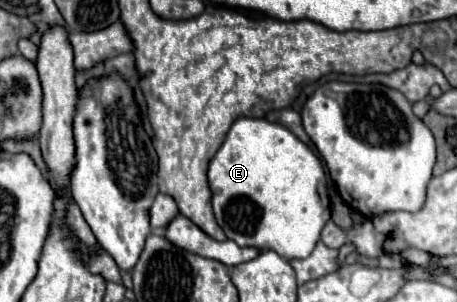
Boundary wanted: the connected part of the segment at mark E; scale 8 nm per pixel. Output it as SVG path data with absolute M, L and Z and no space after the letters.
M240 117L234 121L234 125L230 127L222 147L218 149L218 153L212 157L210 165L208 165L208 185L210 185L210 191L212 191L212 211L214 211L214 219L216 223L220 225L220 229L226 233L228 239L236 241L240 247L254 247L254 249L260 249L260 251L266 251L266 249L272 249L276 251L280 257L284 257L286 261L292 261L292 259L306 259L312 251L314 251L314 245L318 243L320 239L320 231L322 227L326 225L326 221L330 221L330 203L328 203L328 193L326 193L326 175L324 175L324 169L322 169L322 163L320 159L314 155L314 151L304 145L294 133L290 133L286 127L278 125L278 123L270 123L266 119L252 119L252 117Z

